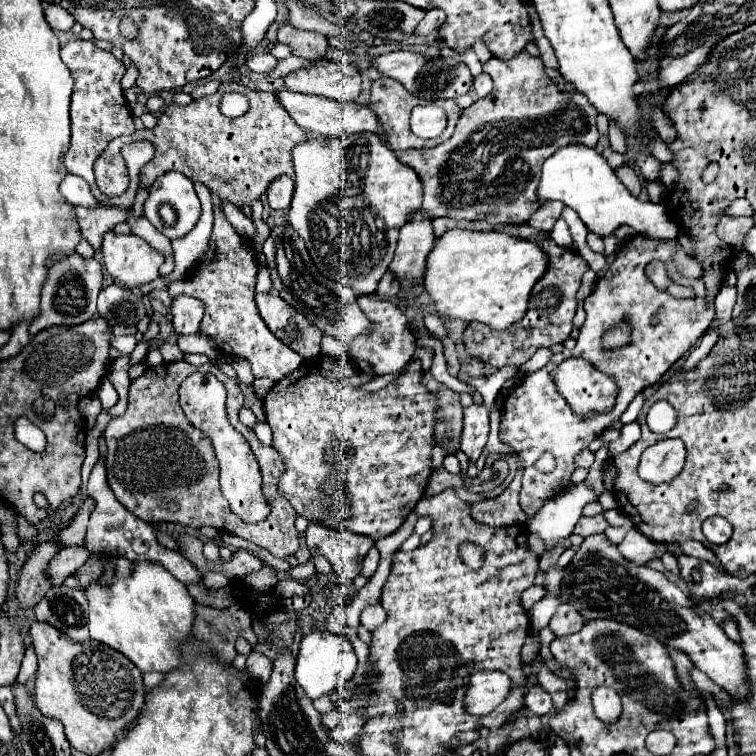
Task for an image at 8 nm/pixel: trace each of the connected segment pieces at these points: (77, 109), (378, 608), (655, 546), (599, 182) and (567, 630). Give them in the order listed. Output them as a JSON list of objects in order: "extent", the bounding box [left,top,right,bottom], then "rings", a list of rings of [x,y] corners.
[{"extent":[61,39,135,189],"rings":[[[75,39],[61,47],[61,59],[69,67],[75,79],[75,91],[71,97],[71,147],[63,157],[63,163],[69,173],[83,177],[95,189],[93,163],[107,147],[109,141],[121,135],[131,135],[135,131],[131,111],[123,97],[121,77],[125,67],[113,53],[95,47],[91,41]]]},{"extent":[360,603,387,631],"rings":[[[380,603],[366,607],[361,615],[360,621],[369,631],[373,631],[375,627],[379,627],[385,621],[387,613]]]},{"extent":[617,529,667,565],"rings":[[[631,529],[623,539],[623,543],[617,545],[617,549],[629,563],[649,565],[651,561],[663,557],[663,553],[667,551],[667,545],[649,541],[643,533],[639,533],[637,529]]]},{"extent":[539,145,679,239],"rings":[[[567,145],[565,149],[559,149],[553,157],[545,161],[539,183],[539,197],[541,205],[557,199],[563,205],[571,207],[581,217],[585,227],[601,237],[613,235],[621,225],[629,225],[635,231],[653,239],[675,239],[679,233],[677,223],[669,217],[663,203],[653,201],[641,203],[617,179],[617,175],[607,165],[603,155],[585,145]]]},{"extent":[549,605,585,637],"rings":[[[561,605],[561,609],[555,613],[553,621],[549,623],[551,631],[553,631],[557,637],[573,635],[573,633],[581,631],[583,625],[585,625],[585,619],[581,617],[581,613],[579,613],[573,605]]]}]

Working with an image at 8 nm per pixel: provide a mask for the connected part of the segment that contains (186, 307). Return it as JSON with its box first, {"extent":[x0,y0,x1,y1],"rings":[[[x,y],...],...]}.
{"extent":[171,295,203,335],"rings":[[[181,295],[173,299],[171,305],[171,323],[173,329],[179,335],[195,335],[199,333],[199,323],[203,317],[203,305],[201,301],[197,301],[195,297],[189,295]]]}

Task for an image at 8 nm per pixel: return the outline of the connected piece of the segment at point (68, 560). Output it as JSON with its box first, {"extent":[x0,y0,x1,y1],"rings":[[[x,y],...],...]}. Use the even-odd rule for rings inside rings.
{"extent":[45,545,89,585],"rings":[[[83,545],[65,547],[49,561],[49,569],[45,571],[45,577],[51,581],[51,585],[63,585],[63,581],[69,575],[73,575],[87,559],[89,559],[89,551]]]}

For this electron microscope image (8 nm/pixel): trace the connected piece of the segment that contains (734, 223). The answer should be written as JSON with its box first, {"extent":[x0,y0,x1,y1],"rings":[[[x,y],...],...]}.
{"extent":[717,217,755,251],"rings":[[[721,217],[717,223],[717,237],[723,239],[727,245],[735,247],[737,251],[743,249],[743,241],[747,233],[755,227],[755,221],[751,217]]]}

